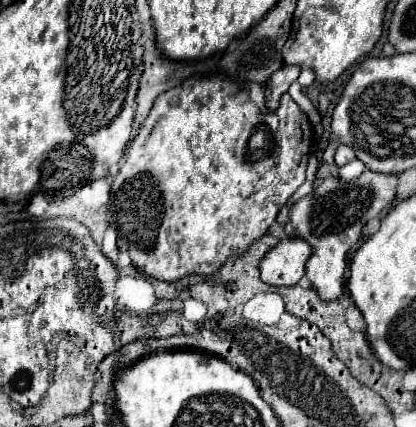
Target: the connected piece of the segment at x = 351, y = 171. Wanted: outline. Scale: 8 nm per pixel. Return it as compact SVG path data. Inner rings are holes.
M354 159L352 163L348 163L348 165L340 167L340 177L342 177L344 181L350 181L350 179L358 177L364 169L366 169L366 167L364 167L364 163L362 163L362 161L358 161L358 159Z

